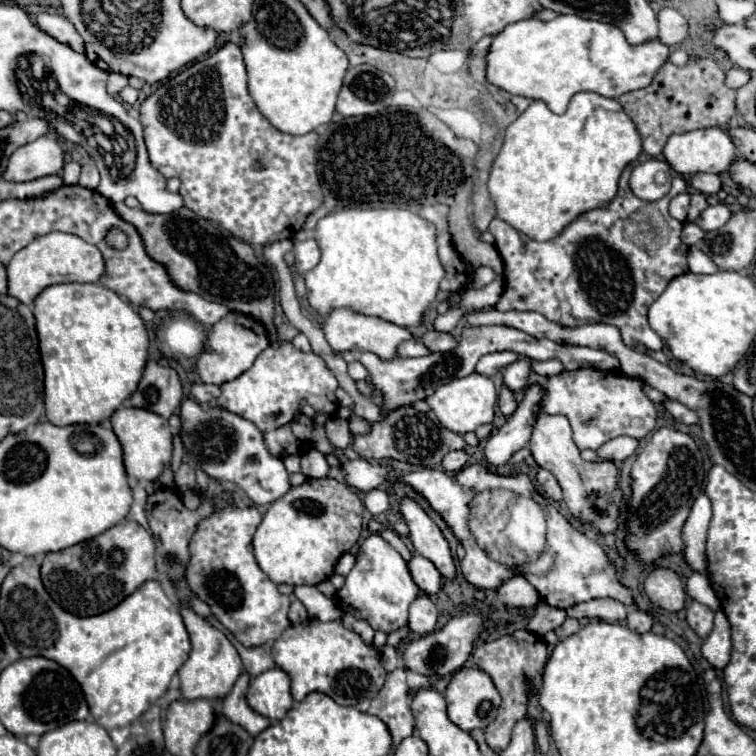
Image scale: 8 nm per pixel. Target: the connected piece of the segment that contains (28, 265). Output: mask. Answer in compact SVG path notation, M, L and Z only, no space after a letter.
M48 233L40 235L22 247L6 267L10 297L20 299L24 305L32 307L34 299L50 285L56 283L96 283L104 273L104 259L96 245L90 245L78 235L70 233Z

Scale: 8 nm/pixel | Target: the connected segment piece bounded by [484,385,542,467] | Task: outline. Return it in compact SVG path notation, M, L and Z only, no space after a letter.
M530 385L518 409L506 419L506 423L496 433L492 433L486 439L484 455L490 465L498 467L508 463L516 451L528 445L536 415L540 411L540 401L542 401L542 387Z

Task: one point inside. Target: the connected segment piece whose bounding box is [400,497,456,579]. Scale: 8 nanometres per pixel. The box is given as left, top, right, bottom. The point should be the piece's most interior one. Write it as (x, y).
(428, 541)

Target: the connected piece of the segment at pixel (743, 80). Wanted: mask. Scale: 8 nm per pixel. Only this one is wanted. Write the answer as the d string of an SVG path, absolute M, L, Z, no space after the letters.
M734 67L734 69L726 71L726 85L730 85L730 89L740 89L740 87L746 85L750 79L752 79L752 75L750 75L748 71L744 71L744 69Z

